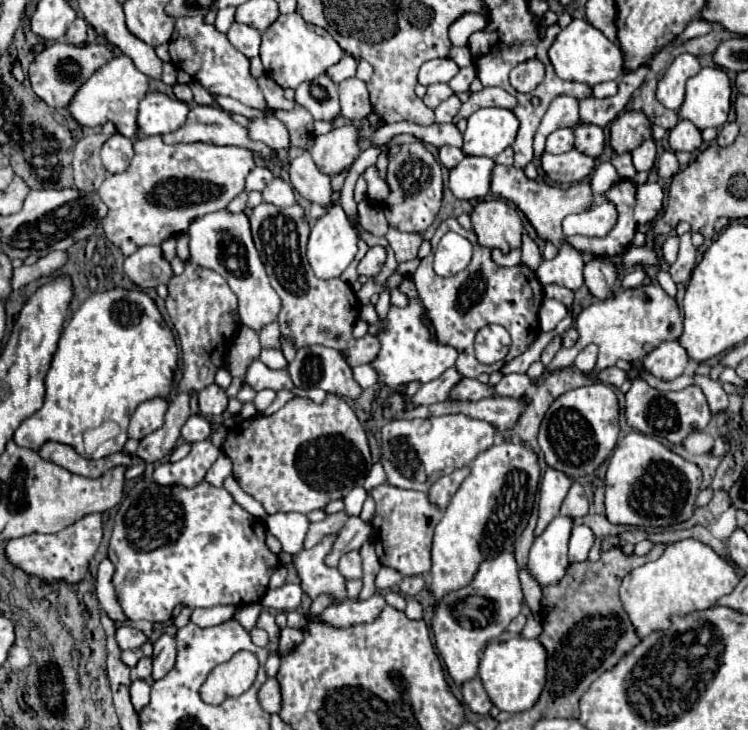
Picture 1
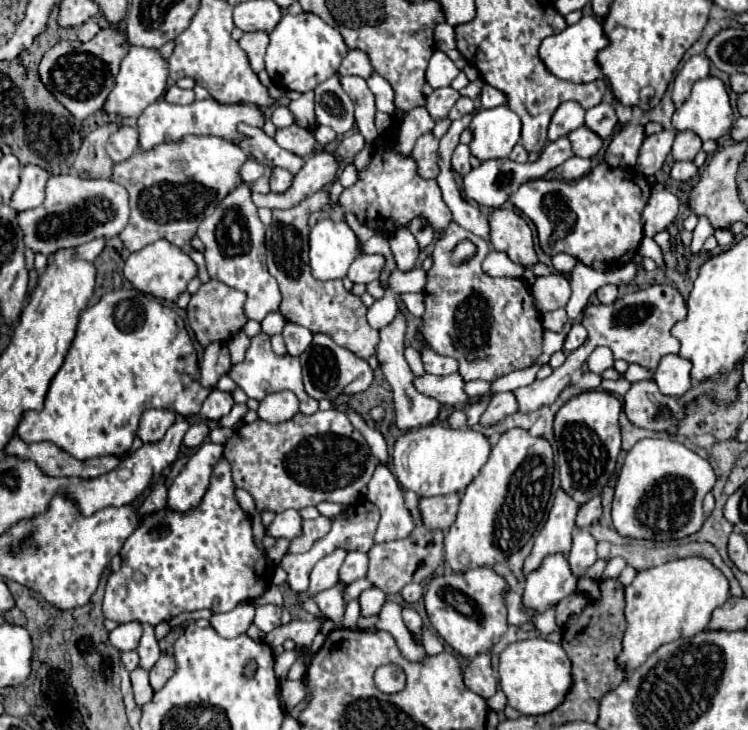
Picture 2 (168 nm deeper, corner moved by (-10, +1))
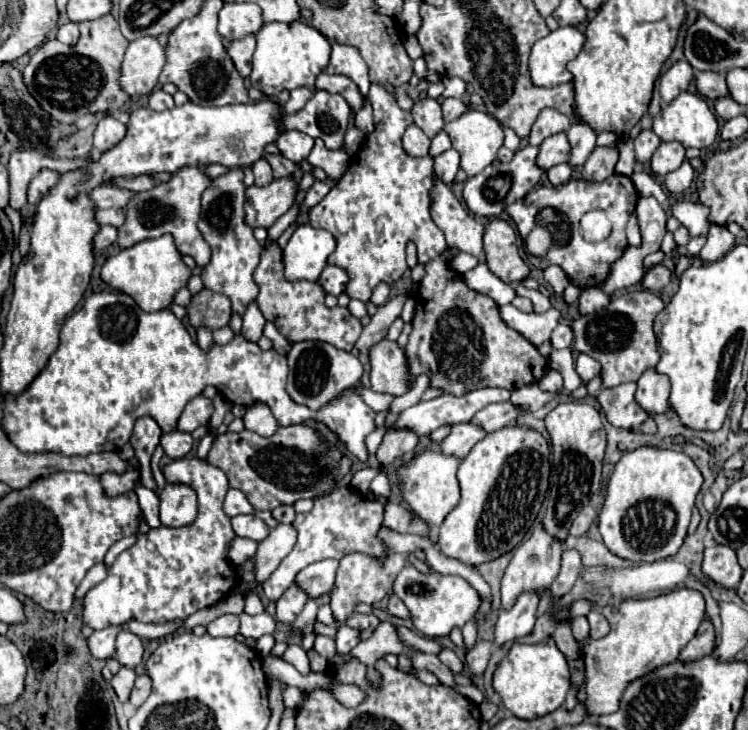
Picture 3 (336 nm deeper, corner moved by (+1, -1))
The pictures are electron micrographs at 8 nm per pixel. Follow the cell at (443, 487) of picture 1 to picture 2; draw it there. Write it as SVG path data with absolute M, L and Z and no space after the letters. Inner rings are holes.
M458 494L440 496L440 498L420 498L418 510L420 510L420 520L424 528L430 532L436 532L436 530L446 532L456 520L458 502L460 502Z

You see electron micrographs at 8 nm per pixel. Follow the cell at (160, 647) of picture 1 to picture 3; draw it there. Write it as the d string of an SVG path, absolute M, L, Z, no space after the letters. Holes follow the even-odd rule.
M143 674L143 676L139 676L137 680L135 680L135 686L133 686L133 692L131 692L131 704L135 706L135 708L139 708L145 700L147 700L147 696L151 694L151 680L149 680L149 676L147 674Z

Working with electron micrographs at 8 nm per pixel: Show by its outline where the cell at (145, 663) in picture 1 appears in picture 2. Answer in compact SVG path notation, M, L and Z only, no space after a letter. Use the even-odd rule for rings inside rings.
M142 624L142 626L144 626L144 634L140 638L136 652L140 656L140 666L144 670L150 670L156 664L156 660L160 658L160 648L158 648L158 640L154 636L154 628L148 624Z

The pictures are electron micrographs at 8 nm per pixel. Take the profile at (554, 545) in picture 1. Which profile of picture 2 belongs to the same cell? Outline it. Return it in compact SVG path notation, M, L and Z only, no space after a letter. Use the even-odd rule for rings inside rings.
M552 554L552 558L544 560L540 570L532 572L522 590L522 606L528 612L546 612L554 604L558 604L568 594L576 592L578 578L568 570L568 560L564 554Z

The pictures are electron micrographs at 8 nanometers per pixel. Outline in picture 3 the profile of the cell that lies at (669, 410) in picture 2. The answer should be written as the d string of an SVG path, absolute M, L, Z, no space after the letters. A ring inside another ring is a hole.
M627 382L627 384L619 384L615 388L605 388L599 394L597 400L599 400L601 408L605 410L607 420L613 426L637 430L649 418L649 414L637 404L635 392L637 392L637 384Z

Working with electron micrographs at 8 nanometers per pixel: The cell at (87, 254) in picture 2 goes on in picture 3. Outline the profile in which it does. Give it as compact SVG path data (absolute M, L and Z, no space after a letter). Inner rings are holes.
M101 226L97 236L93 238L93 250L99 252L99 250L107 248L109 244L115 242L115 238L117 238L117 230L113 226Z

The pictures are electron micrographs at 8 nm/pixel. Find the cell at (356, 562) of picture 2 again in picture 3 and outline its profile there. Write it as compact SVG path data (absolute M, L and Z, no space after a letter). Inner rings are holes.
M321 560L315 564L309 564L297 574L297 584L311 596L321 596L333 588L333 580L337 576L337 564L339 560Z

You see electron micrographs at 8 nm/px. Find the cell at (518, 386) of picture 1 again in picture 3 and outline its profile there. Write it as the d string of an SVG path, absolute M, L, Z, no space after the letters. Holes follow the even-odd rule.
M473 422L455 424L451 434L441 442L441 452L453 454L457 458L465 458L471 452L471 448L485 436L487 432L479 424L473 424Z

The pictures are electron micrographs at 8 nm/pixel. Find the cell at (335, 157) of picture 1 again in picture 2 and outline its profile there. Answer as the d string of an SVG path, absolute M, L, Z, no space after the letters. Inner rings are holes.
M314 152L306 158L302 170L294 176L292 186L286 192L268 192L268 194L252 194L252 200L258 208L270 210L288 210L300 204L304 198L332 184L338 172L338 162L334 152Z

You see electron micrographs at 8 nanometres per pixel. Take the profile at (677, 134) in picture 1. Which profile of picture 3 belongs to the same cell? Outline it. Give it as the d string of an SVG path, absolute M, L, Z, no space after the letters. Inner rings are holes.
M661 142L651 158L651 168L655 174L665 176L667 172L677 170L685 160L685 148L677 142Z

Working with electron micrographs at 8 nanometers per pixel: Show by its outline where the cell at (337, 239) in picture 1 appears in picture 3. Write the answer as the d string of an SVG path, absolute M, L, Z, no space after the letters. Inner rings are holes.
M309 224L299 226L283 250L285 278L291 282L319 280L327 266L327 258L335 252L335 246L333 234Z

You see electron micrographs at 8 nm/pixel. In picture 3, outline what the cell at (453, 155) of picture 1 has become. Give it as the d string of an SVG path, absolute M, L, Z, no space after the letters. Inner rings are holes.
M445 150L441 156L435 158L435 174L445 182L451 184L455 180L455 174L459 170L459 152L457 150Z

